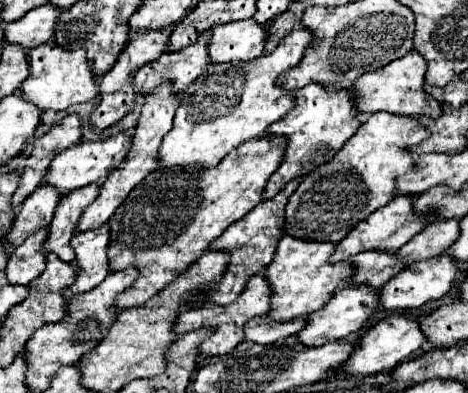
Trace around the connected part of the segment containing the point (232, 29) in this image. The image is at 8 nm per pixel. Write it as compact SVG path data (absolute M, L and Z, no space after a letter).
M241 20L215 26L207 44L209 60L213 64L253 60L263 54L265 38L267 28L263 24L255 24L255 20Z

